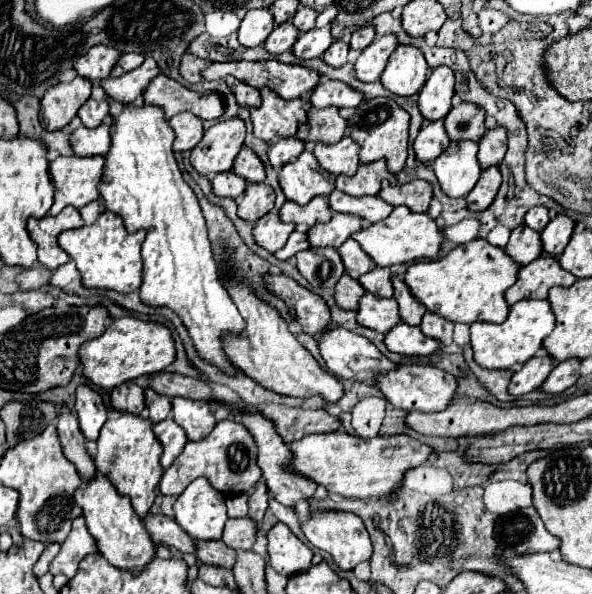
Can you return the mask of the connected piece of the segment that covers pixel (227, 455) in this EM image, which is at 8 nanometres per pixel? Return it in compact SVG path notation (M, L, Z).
M226 418L220 420L206 438L188 442L176 462L164 472L160 480L160 492L178 496L192 480L200 476L208 478L210 484L224 494L240 494L256 486L256 482L262 478L262 470L256 464L256 442L244 424Z

